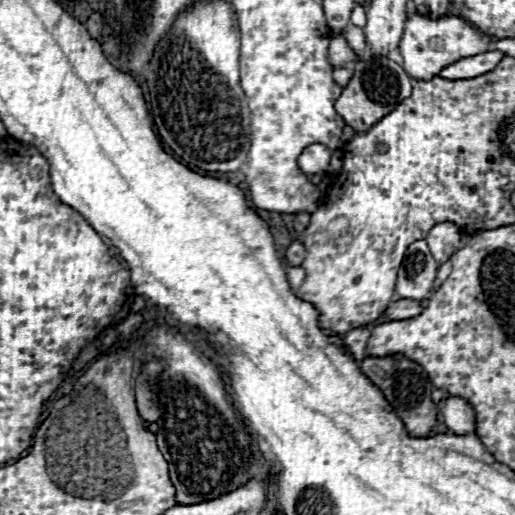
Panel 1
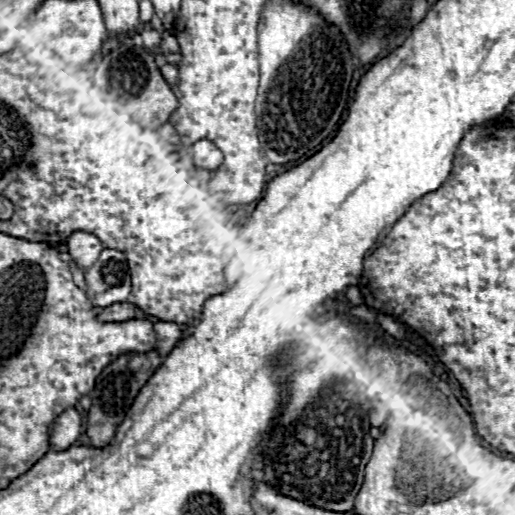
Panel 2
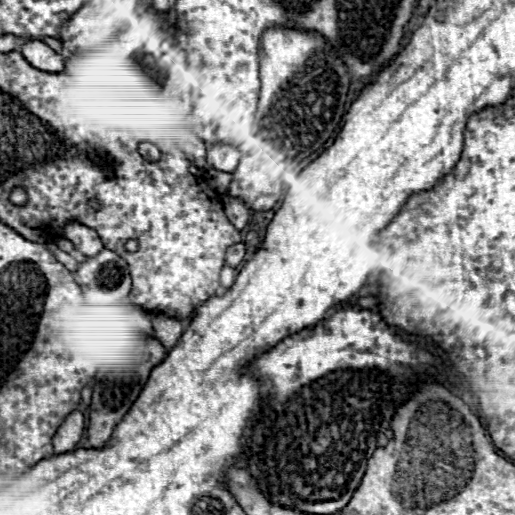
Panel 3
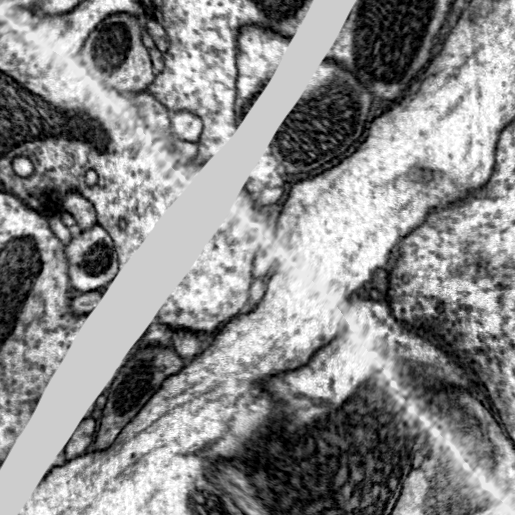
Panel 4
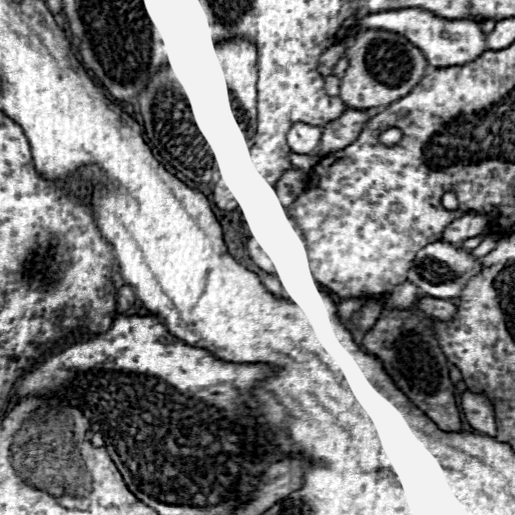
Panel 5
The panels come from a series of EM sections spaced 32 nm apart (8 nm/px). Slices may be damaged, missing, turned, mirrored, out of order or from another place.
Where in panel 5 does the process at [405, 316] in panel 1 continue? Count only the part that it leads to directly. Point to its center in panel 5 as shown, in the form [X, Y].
[443, 310]

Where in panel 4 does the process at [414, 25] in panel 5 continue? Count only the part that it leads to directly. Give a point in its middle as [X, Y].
[66, 35]

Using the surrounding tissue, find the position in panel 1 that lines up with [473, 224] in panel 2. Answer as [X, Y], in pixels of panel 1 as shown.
[24, 241]

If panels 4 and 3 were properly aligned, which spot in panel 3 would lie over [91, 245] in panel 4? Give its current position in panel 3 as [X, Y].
[98, 266]

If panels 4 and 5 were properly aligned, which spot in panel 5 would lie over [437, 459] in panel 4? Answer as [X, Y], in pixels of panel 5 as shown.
[80, 441]

